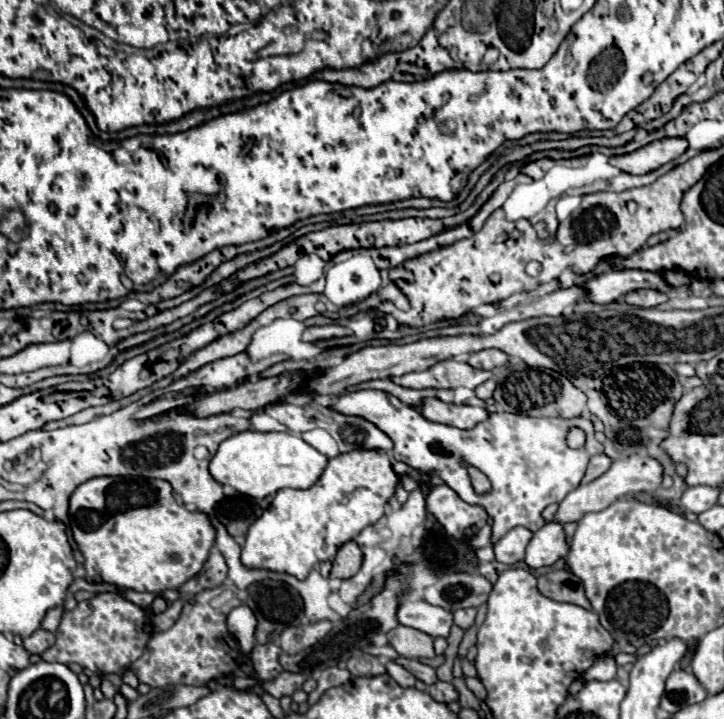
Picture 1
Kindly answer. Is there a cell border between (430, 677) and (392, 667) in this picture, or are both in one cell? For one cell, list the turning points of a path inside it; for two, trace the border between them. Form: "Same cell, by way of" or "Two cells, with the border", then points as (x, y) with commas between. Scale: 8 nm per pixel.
Two cells, with the border (394, 661), (397, 662), (400, 666), (403, 666), (406, 670), (408, 670), (408, 672), (411, 672), (417, 679)

